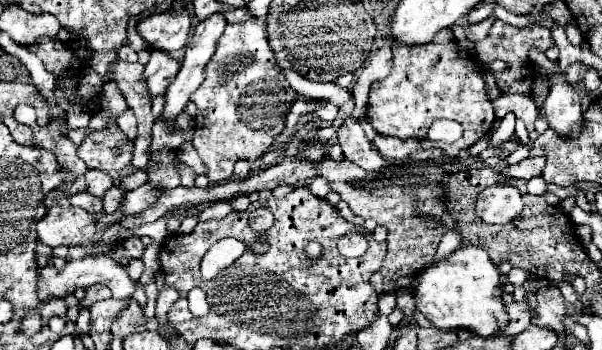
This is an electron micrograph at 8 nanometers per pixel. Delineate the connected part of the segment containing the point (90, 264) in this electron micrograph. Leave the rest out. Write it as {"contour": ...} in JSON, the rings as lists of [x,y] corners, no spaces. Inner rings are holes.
{"contour":[[[108,254],[102,256],[92,256],[92,258],[82,258],[82,260],[72,260],[66,262],[64,270],[56,270],[56,268],[42,268],[40,270],[40,278],[38,278],[38,298],[46,300],[46,298],[62,298],[70,292],[74,292],[74,288],[88,288],[88,286],[108,286],[112,290],[114,298],[130,298],[134,294],[134,280],[128,276],[126,268],[122,264],[118,264],[114,258],[110,258]]]}

